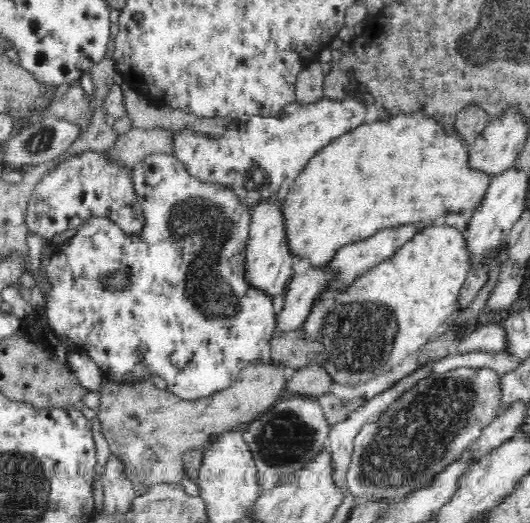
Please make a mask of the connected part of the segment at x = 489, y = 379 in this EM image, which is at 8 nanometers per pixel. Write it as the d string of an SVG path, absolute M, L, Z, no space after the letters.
M460 367L420 380L415 388L404 393L379 421L362 427L354 439L352 461L345 485L349 492L364 496L364 499L388 498L390 503L402 500L411 491L428 484L446 465L450 465L468 451L469 446L481 437L484 427L502 410L502 376L490 367Z

